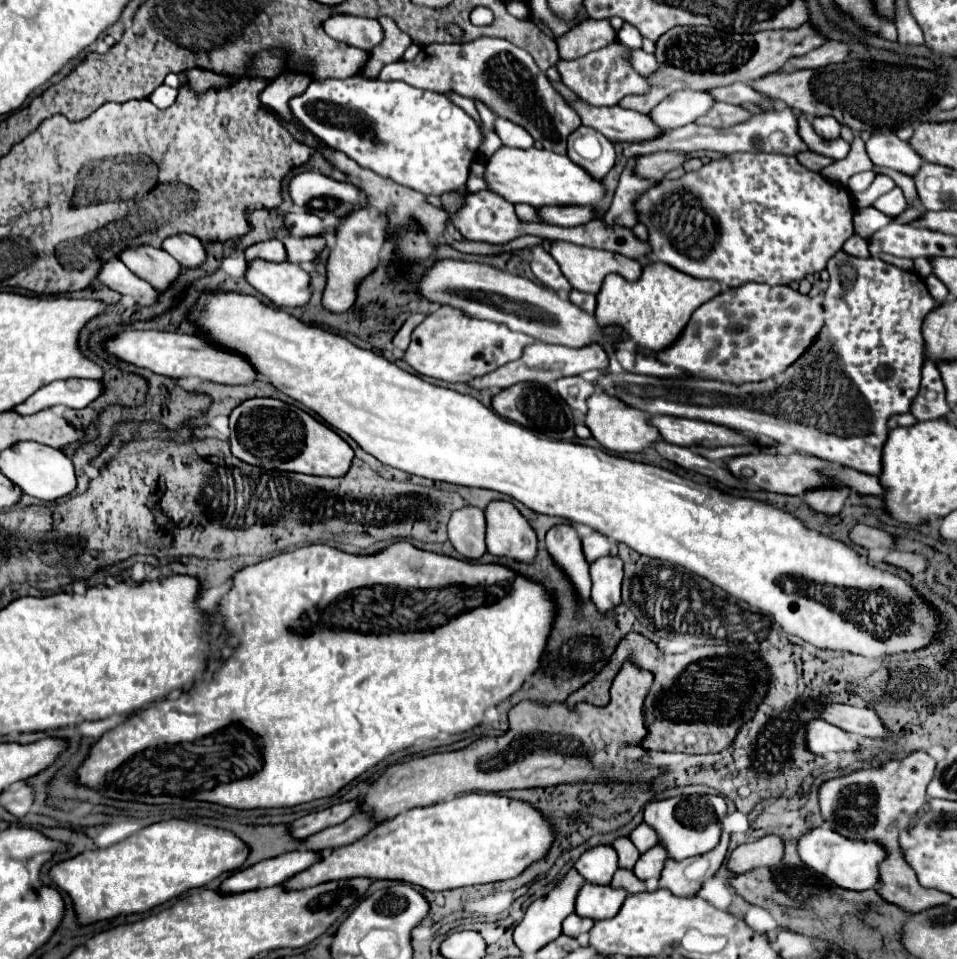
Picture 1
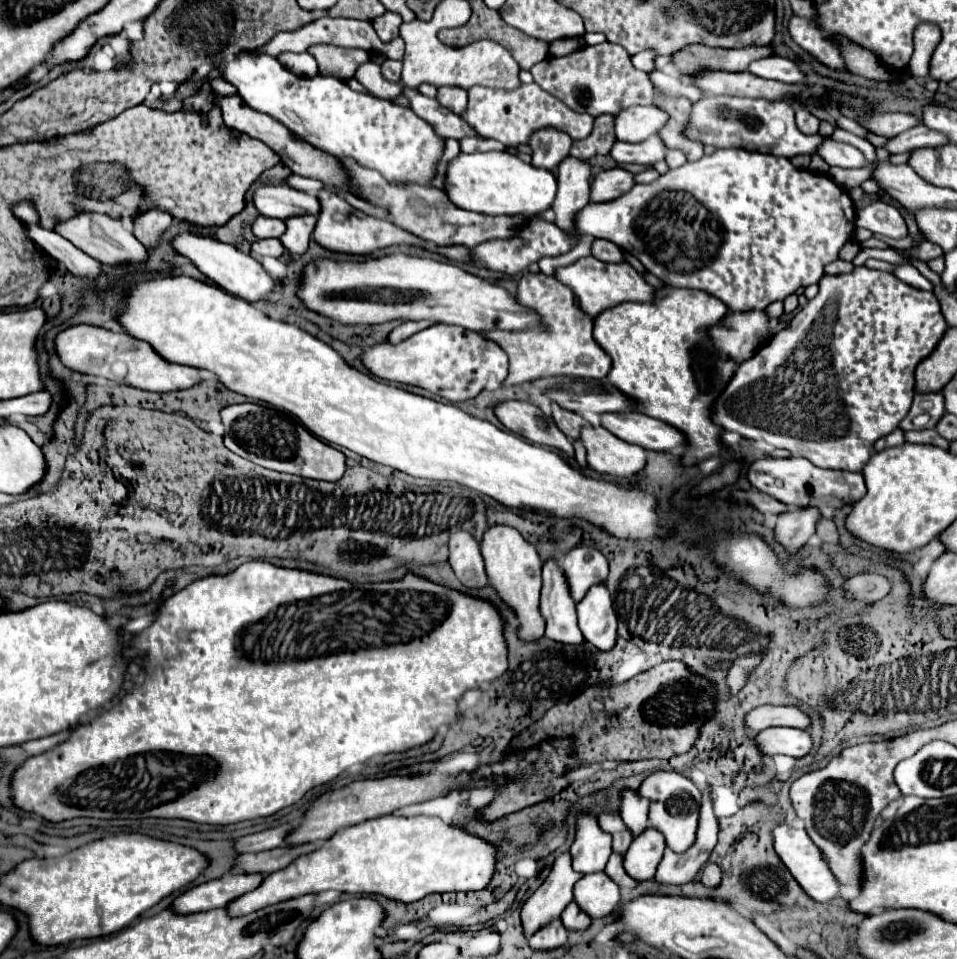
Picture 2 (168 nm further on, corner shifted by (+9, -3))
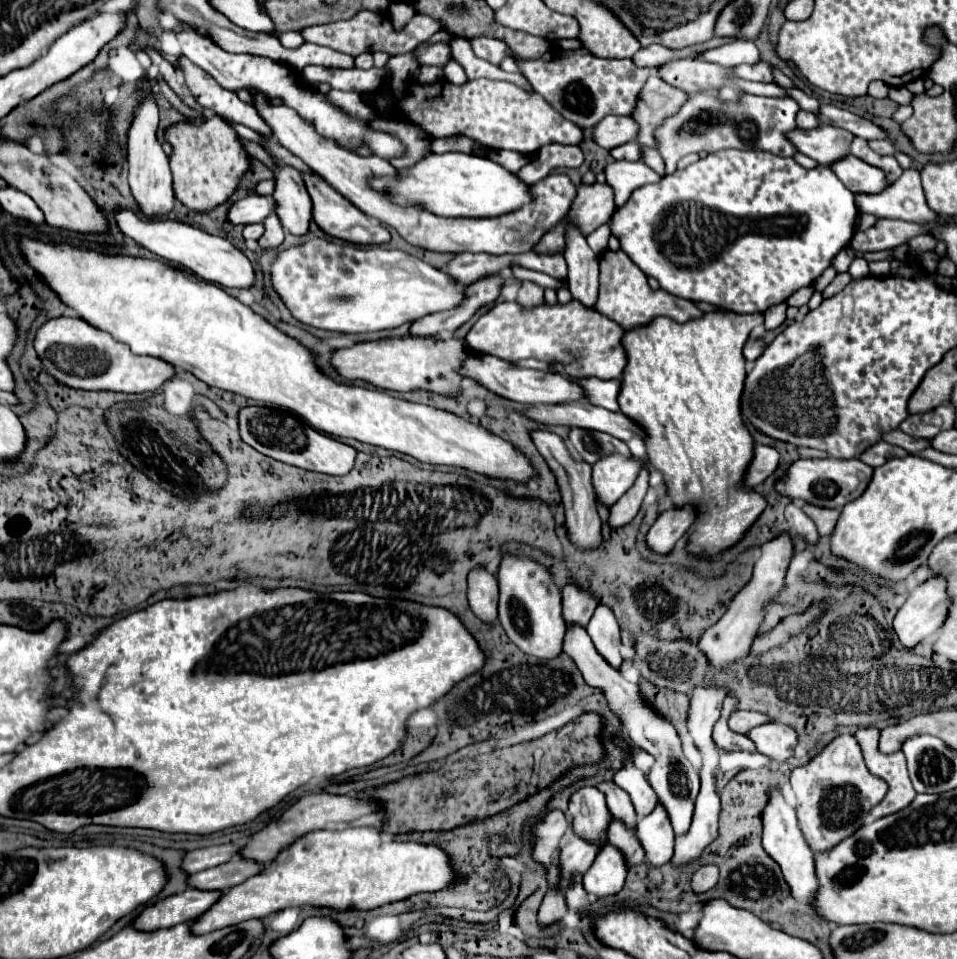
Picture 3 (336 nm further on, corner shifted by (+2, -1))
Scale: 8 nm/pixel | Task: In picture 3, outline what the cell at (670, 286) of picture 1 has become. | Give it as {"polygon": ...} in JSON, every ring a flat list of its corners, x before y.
{"polygon":[[717,309,693,317,693,321,685,321,685,325,677,325,677,321,669,321,669,317,657,317,657,321,645,329,627,329,621,339,627,353,627,365,621,375,619,407,627,417,639,421,645,433,649,433,645,439,649,463,663,473,673,503,695,503,703,515,689,535,689,551,695,555,701,555,703,551,715,555,735,545,767,505,763,495,747,493,741,485,743,473,753,457,753,437,743,429,739,411,745,381,743,345,751,329,761,323,761,313,743,315]]}

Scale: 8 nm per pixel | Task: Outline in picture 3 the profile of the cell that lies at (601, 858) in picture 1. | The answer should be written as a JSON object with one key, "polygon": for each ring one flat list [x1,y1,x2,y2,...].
{"polygon":[[597,787,579,789,569,801,569,813,573,815,573,829,585,841,593,841,599,845,607,845,607,831,613,821,609,807,605,805,605,797]]}

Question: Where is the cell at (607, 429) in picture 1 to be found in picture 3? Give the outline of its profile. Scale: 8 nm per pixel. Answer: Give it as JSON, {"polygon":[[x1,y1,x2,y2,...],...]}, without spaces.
{"polygon":[[611,453,611,457,601,457,593,465,593,489,595,495,605,503,613,505,637,479,637,473,649,465,647,457]]}

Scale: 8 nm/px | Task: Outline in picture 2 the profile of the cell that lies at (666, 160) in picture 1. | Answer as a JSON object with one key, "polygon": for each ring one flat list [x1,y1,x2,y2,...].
{"polygon":[[624,169,600,171,590,183,590,203,612,201,634,187,634,175]]}

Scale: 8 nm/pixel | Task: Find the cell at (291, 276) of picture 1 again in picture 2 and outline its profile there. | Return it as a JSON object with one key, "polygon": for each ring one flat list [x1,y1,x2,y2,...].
{"polygon":[[182,233,174,237,172,241,174,251,178,251,182,257,186,257,200,273,204,273,210,281,214,281,218,287,228,291,234,297,240,297,244,301,258,301,260,297,268,295,274,289,274,281,268,277,264,267,250,255,238,251,236,247,228,243,220,243,210,237,200,237,192,233]]}

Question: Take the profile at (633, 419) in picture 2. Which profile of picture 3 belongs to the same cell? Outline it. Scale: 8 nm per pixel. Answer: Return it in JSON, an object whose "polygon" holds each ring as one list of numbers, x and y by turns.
{"polygon":[[581,399,575,403,565,403,565,405,555,405,551,409,533,405,533,407,525,409,525,415,539,423,547,423,547,425,569,425,569,427,605,431,621,441,629,441,633,437,645,439,645,435,647,435,639,423,625,417,621,411,613,413,609,409,591,405,587,399]]}

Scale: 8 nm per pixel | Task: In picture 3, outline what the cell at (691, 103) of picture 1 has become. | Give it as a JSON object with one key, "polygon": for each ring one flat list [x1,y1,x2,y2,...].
{"polygon":[[609,115,603,121,599,121,599,125,593,131,593,137,601,147,613,149,617,145,635,141,637,131,639,131,639,125,631,115,625,115,625,117]]}

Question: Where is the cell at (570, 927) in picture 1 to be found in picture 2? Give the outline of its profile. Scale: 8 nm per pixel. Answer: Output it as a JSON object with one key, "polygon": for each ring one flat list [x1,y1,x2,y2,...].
{"polygon":[[576,901,568,903,568,907,562,911,560,919,568,929,586,929,590,925,590,917,578,907]]}

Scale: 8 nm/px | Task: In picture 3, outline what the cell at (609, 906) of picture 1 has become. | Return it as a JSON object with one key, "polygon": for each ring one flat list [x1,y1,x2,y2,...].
{"polygon":[[605,845,601,853,597,853,591,869,583,875,583,885,587,893,603,899,623,889,625,875,627,867,623,855,613,845]]}

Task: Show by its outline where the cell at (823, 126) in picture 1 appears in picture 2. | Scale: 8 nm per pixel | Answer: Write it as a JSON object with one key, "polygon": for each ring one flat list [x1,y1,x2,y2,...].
{"polygon":[[796,107,796,125,798,125,798,129,800,129,804,135,814,135,814,133,818,133,820,119,816,119,816,117,814,117,812,113,808,113,806,109]]}

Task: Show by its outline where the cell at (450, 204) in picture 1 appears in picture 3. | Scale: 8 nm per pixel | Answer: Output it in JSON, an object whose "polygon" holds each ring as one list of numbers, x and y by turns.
{"polygon":[[253,93,253,97,255,97,255,109,267,121,267,125,273,129,275,139,283,147,287,147,291,153,301,157,317,175,321,175,331,187,335,187,345,199,349,199,365,215,379,219,387,227,395,227,395,231,405,241,409,241,411,245,429,249,429,251,449,251,449,253,463,253,463,251,481,253,481,251,485,251,485,253,495,253,495,255,531,251,537,245,537,241,567,215,567,211,573,203,573,197,575,197,575,185,569,181,569,177,555,173,531,186,531,191,533,191,531,203,517,209,517,213,507,213,503,217,447,219,447,217,437,217,421,207,397,205,391,201,389,193,375,191,369,183,373,177,381,177,381,175,397,177,397,169,391,163,385,165,385,159,361,157,353,151,341,149,335,141,323,139,319,133,315,133,313,125,303,121,297,115,297,111,289,109,287,105,283,105,283,103,271,105,259,93]]}

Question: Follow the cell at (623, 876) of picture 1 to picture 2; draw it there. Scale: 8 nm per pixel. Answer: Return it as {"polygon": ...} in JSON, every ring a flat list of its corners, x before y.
{"polygon":[[612,853,610,859,608,859,608,863,606,863,606,869,604,869,604,871,606,871,606,875,608,875,620,889,632,889,632,887,636,887,636,881,630,879,630,875,624,871,622,861,624,861,622,855]]}

